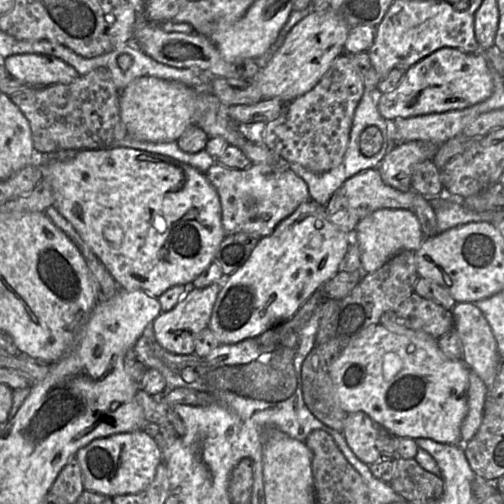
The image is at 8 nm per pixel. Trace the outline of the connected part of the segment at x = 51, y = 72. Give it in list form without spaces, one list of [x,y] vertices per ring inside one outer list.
[[[19,54],[2,61],[11,78],[34,86],[69,84],[80,75],[66,62],[47,55]]]

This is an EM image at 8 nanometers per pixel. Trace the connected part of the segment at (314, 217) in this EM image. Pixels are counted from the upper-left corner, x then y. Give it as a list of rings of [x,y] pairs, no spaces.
[[[312,200],[300,204],[269,236],[259,240],[244,265],[223,279],[208,326],[220,344],[237,344],[257,337],[294,316],[302,304],[340,270],[349,247],[349,235],[327,219],[324,206]]]

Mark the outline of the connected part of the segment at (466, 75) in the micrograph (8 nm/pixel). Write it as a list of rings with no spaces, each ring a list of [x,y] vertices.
[[[441,48],[410,67],[399,85],[391,92],[381,94],[378,110],[387,121],[397,117],[409,118],[425,114],[461,110],[488,99],[493,92],[493,70],[484,53],[468,54],[456,48]]]

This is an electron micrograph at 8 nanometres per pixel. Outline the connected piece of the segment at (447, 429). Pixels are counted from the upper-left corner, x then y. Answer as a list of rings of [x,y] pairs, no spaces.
[[[380,323],[371,325],[345,347],[331,366],[331,378],[340,407],[348,414],[363,411],[395,437],[429,438],[445,444],[461,444],[461,424],[468,413],[470,368],[462,360],[447,358],[435,339],[423,331],[392,332]]]

